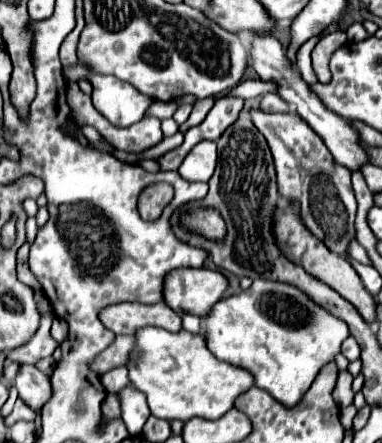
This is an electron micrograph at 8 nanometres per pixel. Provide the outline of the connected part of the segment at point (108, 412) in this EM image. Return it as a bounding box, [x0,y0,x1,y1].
[103,394,121,420]

